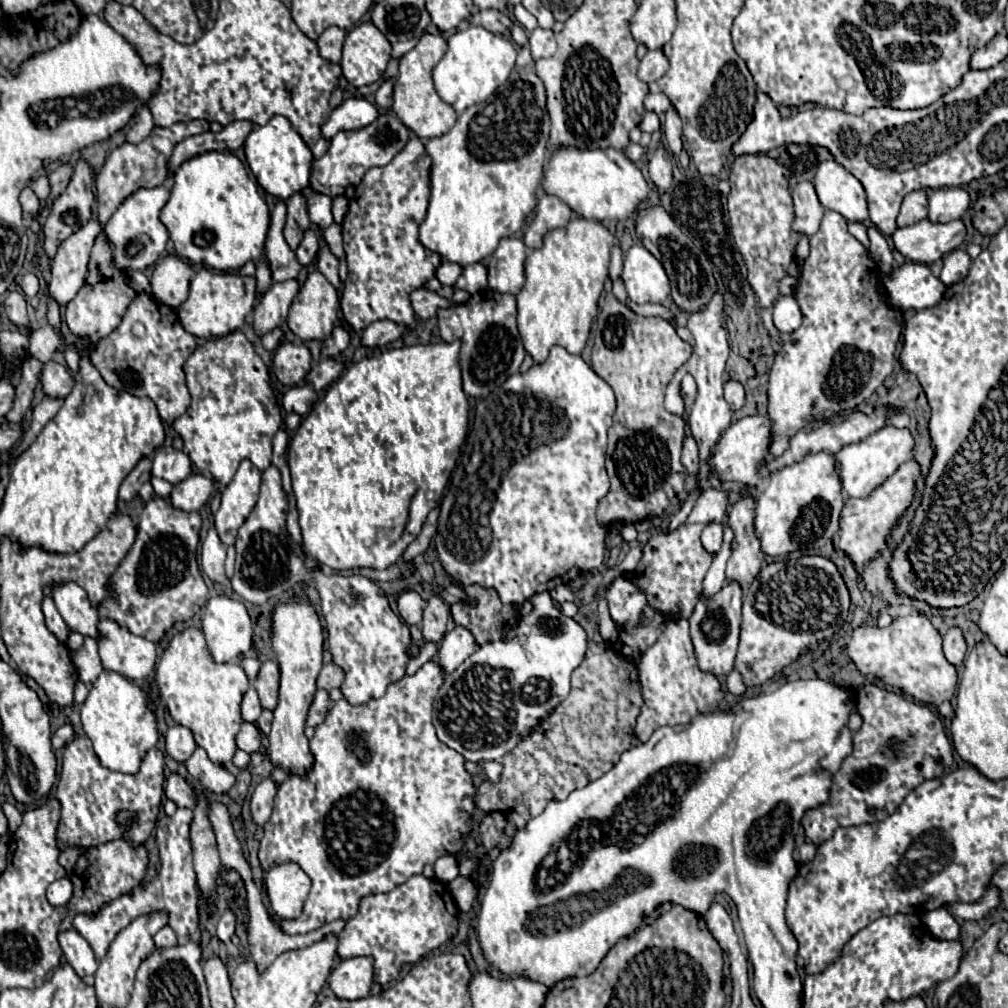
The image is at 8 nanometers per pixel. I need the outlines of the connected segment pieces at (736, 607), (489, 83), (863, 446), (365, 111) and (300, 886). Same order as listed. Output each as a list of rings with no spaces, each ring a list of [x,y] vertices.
[[[725,584],[723,590],[709,600],[699,598],[693,616],[689,618],[689,624],[691,624],[691,638],[701,670],[711,672],[715,676],[727,676],[733,670],[739,632],[741,632],[741,598],[743,592],[739,584]]]
[[[469,24],[467,28],[457,30],[447,40],[447,44],[449,48],[445,56],[433,70],[433,82],[441,100],[451,104],[457,114],[461,114],[471,104],[487,100],[499,88],[499,84],[505,84],[517,60],[515,44],[499,34],[491,34],[483,26]]]
[[[891,424],[883,426],[881,430],[873,432],[871,436],[867,436],[865,440],[857,442],[857,444],[843,446],[839,452],[833,454],[835,464],[839,468],[843,492],[847,496],[855,496],[855,498],[867,496],[873,488],[883,484],[899,468],[899,464],[909,460],[911,450],[913,450],[913,436],[911,436],[909,428],[895,428]]]
[[[351,96],[343,100],[343,104],[339,104],[335,110],[331,110],[327,120],[321,124],[321,134],[325,140],[331,140],[337,132],[363,128],[371,124],[377,116],[379,112],[373,104],[369,104],[361,96]]]
[[[283,862],[265,870],[271,910],[281,918],[297,918],[311,890],[309,876],[295,862]]]

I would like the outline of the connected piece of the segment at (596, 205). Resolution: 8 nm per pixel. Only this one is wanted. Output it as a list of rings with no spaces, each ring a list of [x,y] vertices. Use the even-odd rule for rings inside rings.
[[[559,146],[553,152],[549,152],[543,176],[543,190],[545,194],[563,200],[579,216],[603,222],[629,218],[649,194],[649,186],[641,170],[621,150],[615,148],[581,150],[567,146]]]

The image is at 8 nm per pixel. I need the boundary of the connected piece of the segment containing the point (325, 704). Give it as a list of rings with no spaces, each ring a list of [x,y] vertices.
[[[317,690],[315,692],[315,698],[311,702],[311,708],[309,708],[309,714],[307,714],[307,726],[317,726],[325,720],[325,714],[329,710],[329,694],[325,690]]]

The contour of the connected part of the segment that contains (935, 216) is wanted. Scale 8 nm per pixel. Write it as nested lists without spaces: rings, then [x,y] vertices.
[[[961,188],[955,190],[935,190],[929,194],[929,220],[937,224],[947,224],[959,220],[969,208],[969,194]]]

